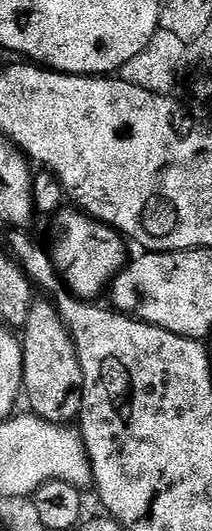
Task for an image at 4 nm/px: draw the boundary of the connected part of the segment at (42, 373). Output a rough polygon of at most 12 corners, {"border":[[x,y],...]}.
{"border":[[59,308],[22,330],[23,396],[37,417],[79,418],[84,372]]}

